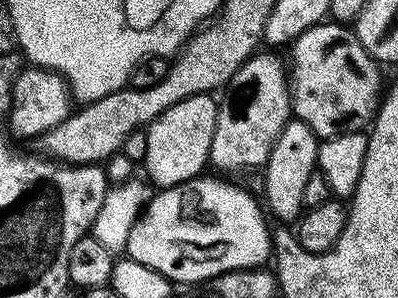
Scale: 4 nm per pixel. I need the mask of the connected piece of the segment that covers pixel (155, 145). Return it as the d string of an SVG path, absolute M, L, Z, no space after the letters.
M211 94L186 97L186 101L170 105L166 113L162 113L154 122L148 124L148 140L144 143L144 167L148 170L147 178L153 184L156 182L157 188L173 187L185 183L188 179L197 178L209 166L217 104Z

